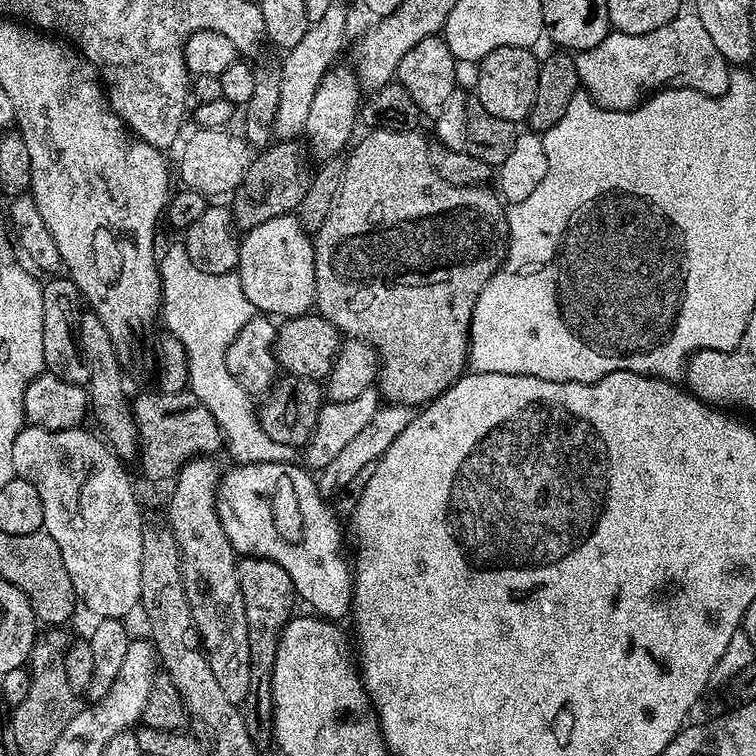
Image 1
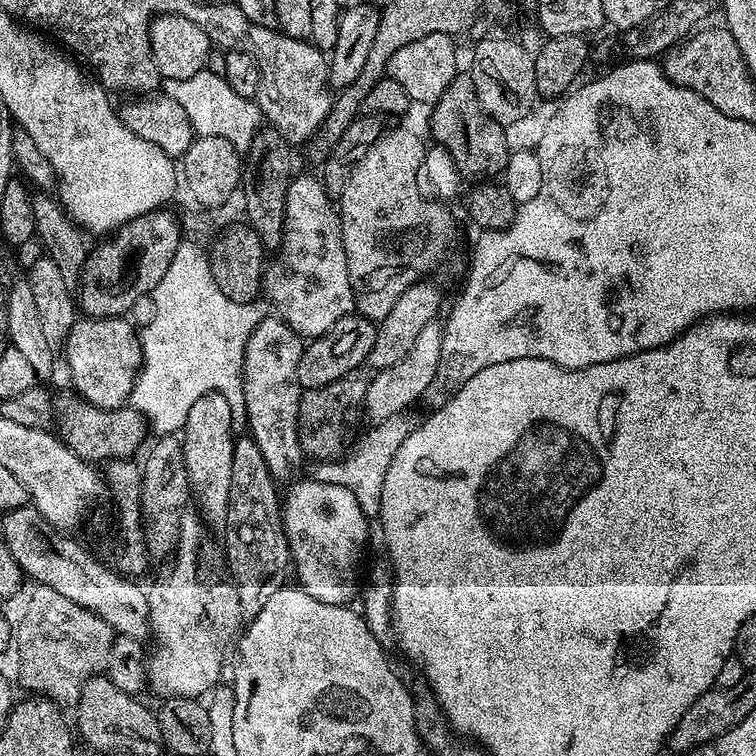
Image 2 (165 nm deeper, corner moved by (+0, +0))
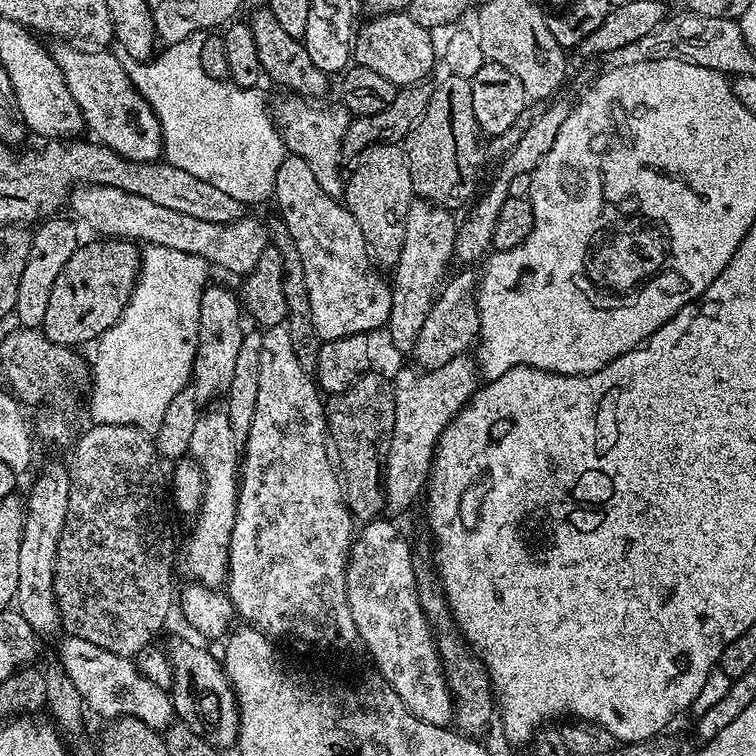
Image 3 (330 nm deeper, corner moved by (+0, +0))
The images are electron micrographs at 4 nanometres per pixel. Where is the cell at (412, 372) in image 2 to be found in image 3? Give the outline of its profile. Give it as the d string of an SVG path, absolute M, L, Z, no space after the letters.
M473 272L455 274L441 287L434 306L426 316L413 355L419 367L429 369L442 366L454 357L467 353L477 341L480 332L480 315L477 312L477 275Z

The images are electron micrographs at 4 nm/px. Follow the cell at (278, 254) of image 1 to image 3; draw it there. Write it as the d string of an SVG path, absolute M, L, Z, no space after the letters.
M291 154L285 155L282 166L278 166L274 189L275 200L277 206L280 207L279 219L283 220L284 225L290 230L298 246L298 253L301 254L314 328L321 341L337 340L347 336L362 336L375 328L385 327L392 305L391 283L386 276L380 273L383 271L372 259L366 238L362 238L362 226L354 222L354 214L350 214L350 210L345 208L337 197L326 194L326 190L318 186L314 173L310 170L310 162Z

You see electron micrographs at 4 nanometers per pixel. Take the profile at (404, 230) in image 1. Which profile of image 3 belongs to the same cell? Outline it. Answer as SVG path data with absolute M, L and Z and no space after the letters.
M399 143L370 146L355 161L356 169L347 177L342 203L354 214L354 222L362 226L362 238L366 238L368 251L377 265L395 266L400 260L402 246L402 204L400 192L412 192L412 179L408 159Z

